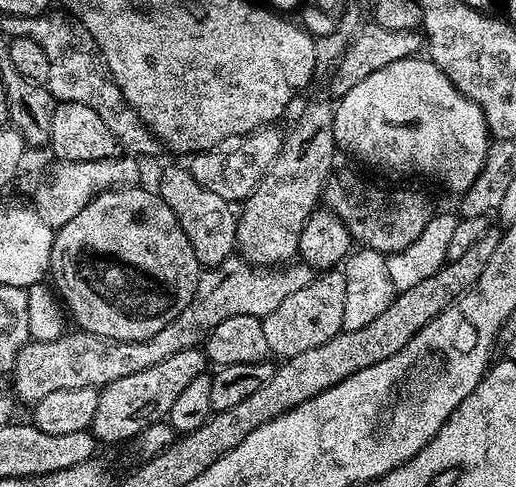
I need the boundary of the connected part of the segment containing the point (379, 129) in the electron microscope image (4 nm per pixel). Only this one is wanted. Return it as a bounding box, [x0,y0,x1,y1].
[334,58,490,193]

